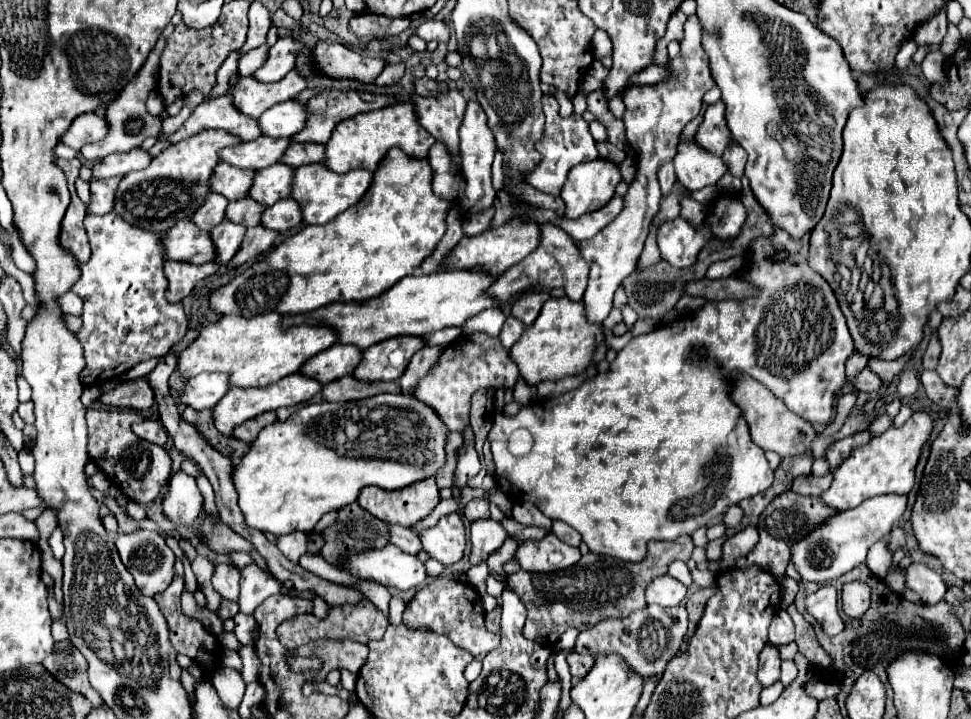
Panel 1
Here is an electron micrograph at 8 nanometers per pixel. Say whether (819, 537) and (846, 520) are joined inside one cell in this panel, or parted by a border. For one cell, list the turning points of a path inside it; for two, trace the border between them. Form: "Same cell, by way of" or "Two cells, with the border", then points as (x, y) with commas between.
Same cell, by way of (832, 534)

